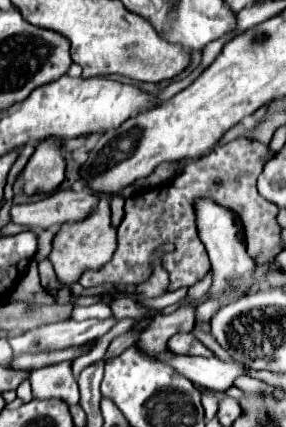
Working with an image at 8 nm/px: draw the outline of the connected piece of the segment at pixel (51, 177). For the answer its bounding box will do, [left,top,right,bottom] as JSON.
[24,137,66,193]

